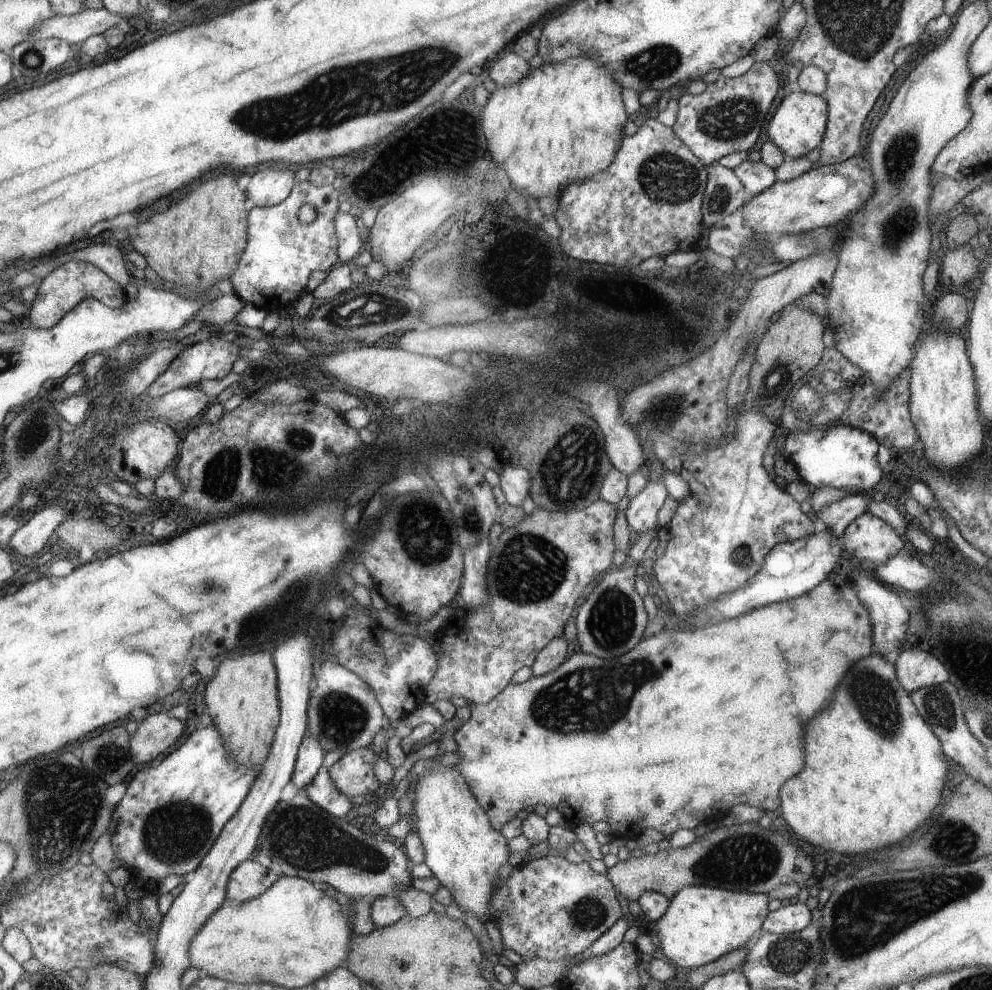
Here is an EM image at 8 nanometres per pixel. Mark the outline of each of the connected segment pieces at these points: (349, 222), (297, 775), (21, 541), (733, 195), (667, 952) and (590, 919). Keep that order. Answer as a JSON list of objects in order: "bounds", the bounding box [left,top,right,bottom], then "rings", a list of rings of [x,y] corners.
[{"bounds":[334,212,365,264],"rings":[[[338,212],[335,216],[334,226],[339,242],[337,248],[339,264],[350,264],[365,248],[362,238],[360,238],[360,232],[358,232],[356,214],[347,215]]]},{"bounds":[292,732,325,791],"rings":[[[307,732],[300,743],[297,752],[296,770],[292,776],[294,786],[299,791],[303,790],[321,770],[325,754],[321,742],[315,736],[312,736],[312,733]]]},{"bounds":[10,505,69,558],"rings":[[[59,505],[44,506],[22,525],[12,536],[10,546],[22,556],[42,558],[54,539],[56,527],[69,515]]]},{"bounds":[702,163,748,228],"rings":[[[719,163],[708,166],[708,182],[702,199],[704,224],[713,228],[747,201],[748,192],[733,169]]]},{"bounds":[654,885,770,972],"rings":[[[707,885],[682,887],[666,914],[656,921],[654,931],[660,940],[660,950],[682,972],[713,963],[754,938],[769,916],[768,902],[770,898],[764,893],[736,892]]]},{"bounds":[489,854,622,962],"rings":[[[548,854],[545,857],[520,864],[515,868],[513,874],[493,891],[489,904],[492,920],[500,924],[502,946],[520,954],[524,961],[544,959],[558,962],[582,954],[622,916],[622,908],[616,900],[616,890],[612,883],[609,877],[594,874],[586,861],[574,864],[564,857]]]}]

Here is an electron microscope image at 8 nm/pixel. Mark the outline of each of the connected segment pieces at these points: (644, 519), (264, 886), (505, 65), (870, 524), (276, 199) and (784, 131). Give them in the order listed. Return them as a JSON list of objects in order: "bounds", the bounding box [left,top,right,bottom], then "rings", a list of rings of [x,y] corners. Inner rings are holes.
[{"bounds":[625,462,669,534],"rings":[[[654,462],[652,464],[652,476],[654,479],[647,482],[643,491],[634,497],[625,510],[625,517],[630,530],[634,530],[636,534],[642,532],[650,532],[658,528],[658,513],[666,497],[669,496],[665,484],[662,482],[662,472],[664,466]],[[656,479],[659,481],[656,481]]]},{"bounds":[226,859,279,902],"rings":[[[254,859],[238,864],[226,885],[226,899],[246,902],[264,894],[279,877],[275,869],[267,869]]]},{"bounds":[486,52,530,87],"rings":[[[505,52],[486,70],[498,87],[518,84],[530,72],[528,61],[514,52]]]},{"bounds":[840,511,904,565],"rings":[[[870,511],[852,521],[840,538],[843,540],[843,550],[850,556],[866,562],[876,562],[877,565],[885,563],[904,548],[904,540],[897,529]]]},{"bounds":[246,164,294,207],"rings":[[[276,164],[266,168],[265,171],[258,170],[252,177],[247,186],[246,193],[254,207],[271,207],[280,204],[285,198],[288,198],[294,182],[294,173],[289,170],[280,170]]]},{"bounds":[768,91,827,160],"rings":[[[804,91],[791,92],[780,102],[778,110],[772,116],[768,124],[768,136],[788,160],[802,158],[814,148],[818,148],[820,142],[823,142],[827,126],[827,101],[820,95],[813,95]]]}]

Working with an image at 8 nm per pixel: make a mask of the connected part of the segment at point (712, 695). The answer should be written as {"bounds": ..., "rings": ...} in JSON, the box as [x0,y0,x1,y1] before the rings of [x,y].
{"bounds":[455,578,874,842],"rings":[[[825,578],[818,586],[815,586],[810,592],[801,594],[799,597],[794,597],[791,599],[786,599],[778,602],[778,604],[770,604],[770,606],[762,606],[762,608],[756,608],[756,610],[749,610],[748,612],[742,613],[737,617],[732,617],[731,619],[720,620],[718,623],[706,624],[704,626],[698,626],[696,629],[692,628],[677,628],[677,629],[666,629],[656,634],[649,636],[649,639],[642,639],[632,650],[629,650],[626,654],[622,656],[604,660],[600,657],[595,657],[594,655],[587,655],[580,650],[575,650],[571,653],[570,658],[565,660],[560,667],[553,670],[551,673],[539,676],[532,677],[528,681],[521,684],[509,684],[496,699],[492,699],[488,704],[470,704],[471,717],[463,726],[459,726],[455,730],[455,741],[458,746],[456,752],[460,754],[460,762],[455,765],[455,770],[459,773],[462,773],[462,776],[465,776],[465,781],[469,785],[469,788],[473,791],[473,795],[478,799],[478,804],[481,804],[481,807],[489,815],[489,820],[494,821],[494,828],[498,828],[500,833],[502,828],[504,828],[510,820],[518,816],[520,810],[526,810],[528,806],[544,805],[548,808],[556,808],[562,813],[562,816],[573,824],[579,823],[588,823],[594,824],[594,822],[606,822],[609,826],[609,834],[612,835],[615,839],[626,839],[631,842],[637,840],[639,836],[645,832],[647,828],[654,828],[654,830],[659,830],[663,832],[666,837],[669,837],[673,832],[676,832],[681,829],[690,829],[693,830],[702,822],[710,820],[710,818],[722,818],[732,806],[736,804],[750,804],[750,806],[756,806],[760,810],[765,810],[768,813],[781,808],[781,796],[778,796],[778,792],[781,792],[782,784],[796,776],[798,772],[802,772],[806,764],[806,752],[805,752],[805,742],[804,742],[804,728],[808,724],[808,720],[812,720],[814,716],[820,714],[820,710],[824,710],[826,706],[830,706],[832,698],[834,698],[834,692],[838,688],[838,684],[842,682],[844,674],[850,670],[852,664],[856,664],[858,660],[866,658],[874,654],[873,646],[873,621],[871,620],[869,609],[866,604],[859,599],[858,592],[855,589],[854,582],[851,584],[844,584],[844,586],[838,586],[836,582],[831,582],[830,578]]]}

